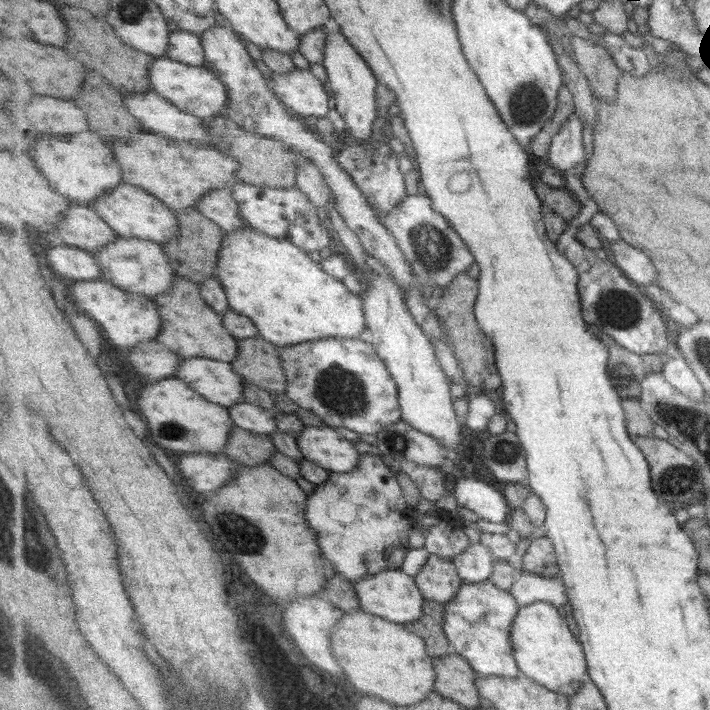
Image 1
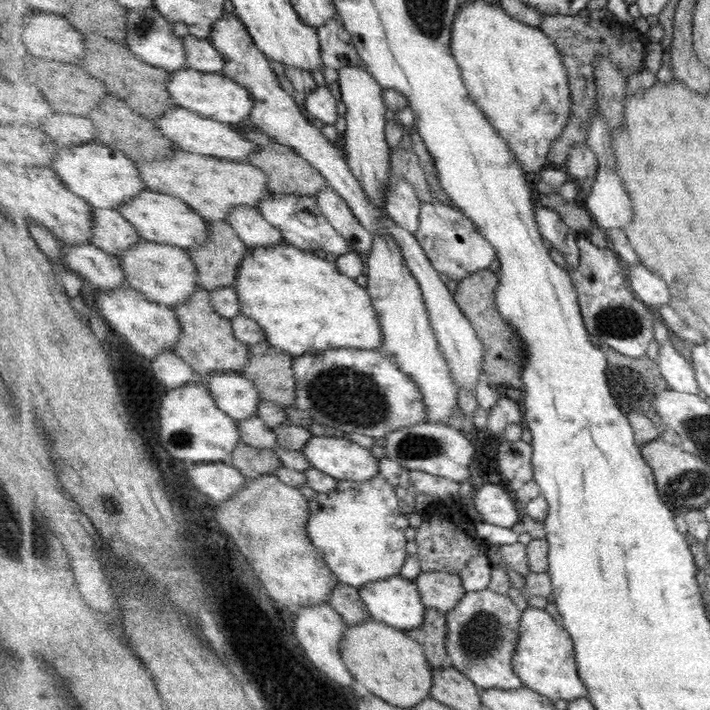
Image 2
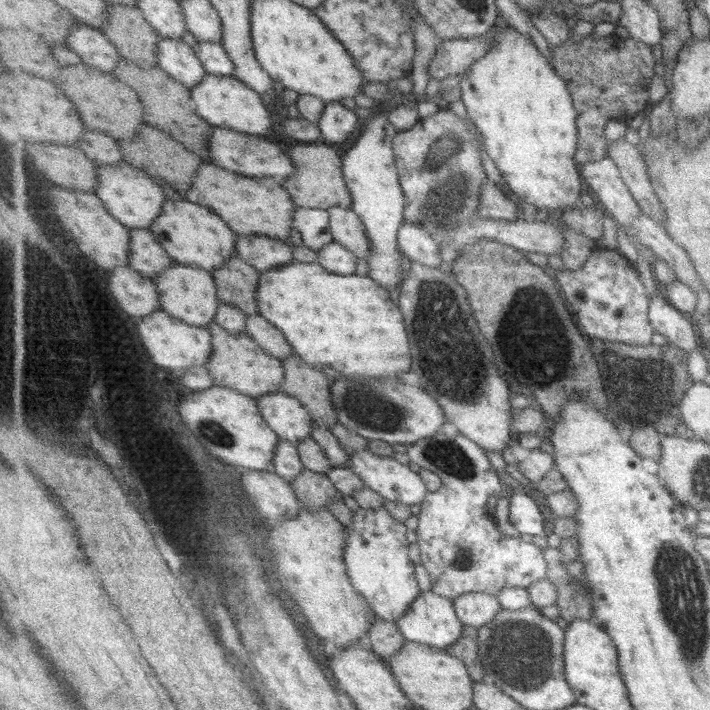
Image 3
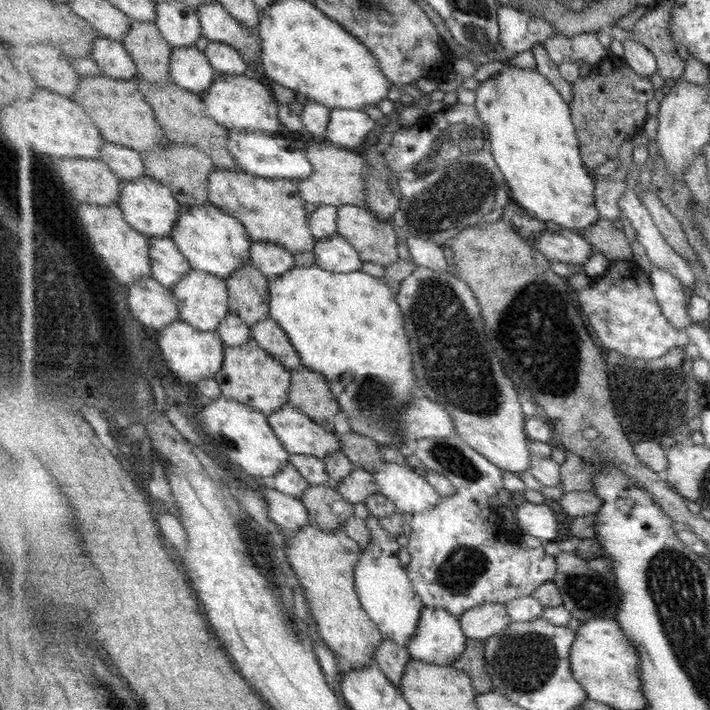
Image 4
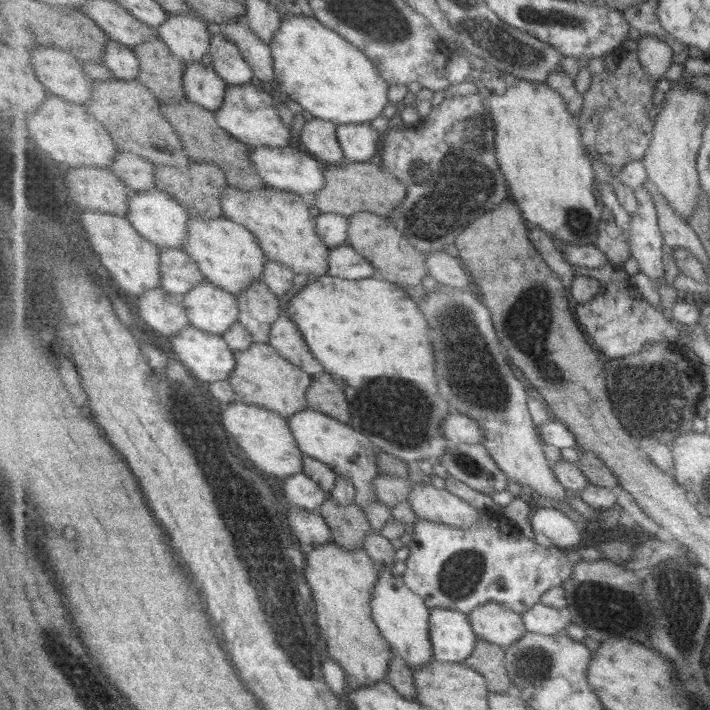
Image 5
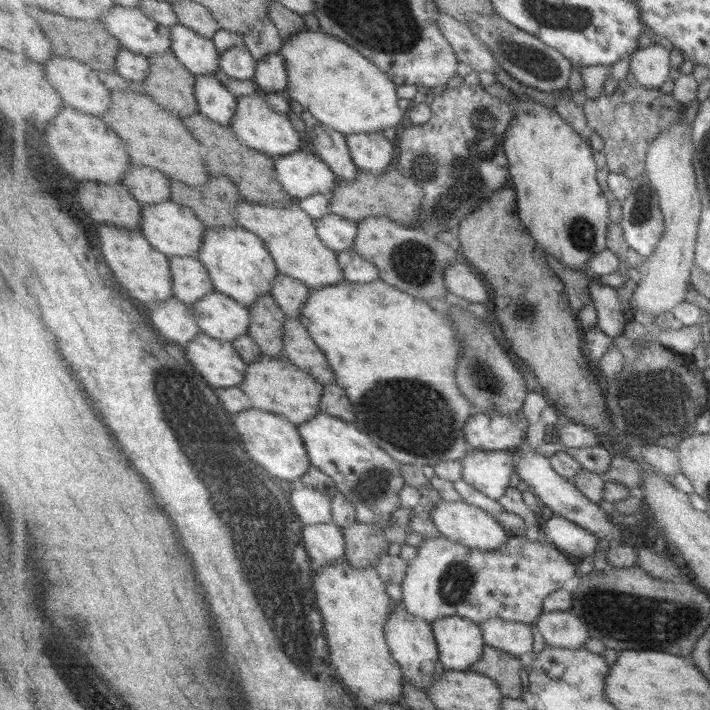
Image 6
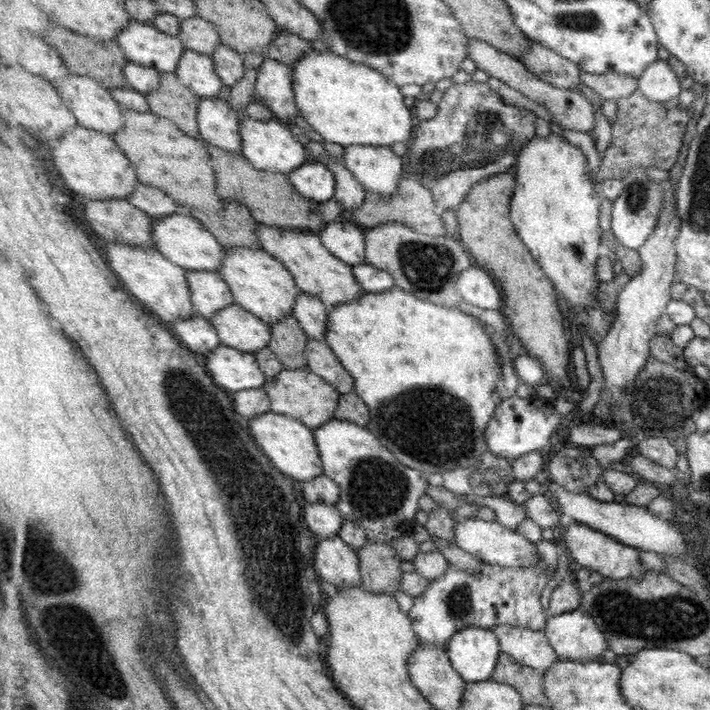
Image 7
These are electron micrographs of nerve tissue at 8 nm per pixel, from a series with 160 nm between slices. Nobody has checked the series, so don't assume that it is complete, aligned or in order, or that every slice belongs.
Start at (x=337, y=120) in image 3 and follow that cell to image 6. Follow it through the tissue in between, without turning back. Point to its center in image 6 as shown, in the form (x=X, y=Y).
(x=374, y=153)

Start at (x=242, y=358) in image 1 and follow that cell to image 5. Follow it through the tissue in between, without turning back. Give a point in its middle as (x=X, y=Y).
(x=327, y=396)

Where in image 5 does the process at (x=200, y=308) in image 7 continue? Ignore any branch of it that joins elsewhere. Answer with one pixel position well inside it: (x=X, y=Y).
(x=180, y=275)

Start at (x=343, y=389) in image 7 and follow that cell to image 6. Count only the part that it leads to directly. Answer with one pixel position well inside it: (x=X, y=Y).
(x=299, y=347)

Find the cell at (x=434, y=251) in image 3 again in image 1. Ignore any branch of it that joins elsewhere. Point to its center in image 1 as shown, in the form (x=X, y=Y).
(x=379, y=176)

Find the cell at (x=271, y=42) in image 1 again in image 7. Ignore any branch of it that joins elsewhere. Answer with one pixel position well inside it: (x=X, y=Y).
(x=350, y=105)

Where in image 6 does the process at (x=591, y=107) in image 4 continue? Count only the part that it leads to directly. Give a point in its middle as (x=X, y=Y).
(x=632, y=118)

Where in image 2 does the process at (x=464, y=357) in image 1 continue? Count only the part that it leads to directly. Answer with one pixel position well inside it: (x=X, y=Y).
(x=505, y=352)

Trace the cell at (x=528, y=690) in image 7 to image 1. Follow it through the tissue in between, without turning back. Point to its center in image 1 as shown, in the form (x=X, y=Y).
(x=432, y=626)

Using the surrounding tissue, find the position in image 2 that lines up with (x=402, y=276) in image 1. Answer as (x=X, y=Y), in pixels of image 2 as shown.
(x=413, y=277)

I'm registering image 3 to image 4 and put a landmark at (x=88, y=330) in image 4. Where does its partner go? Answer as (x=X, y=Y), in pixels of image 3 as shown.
(x=80, y=329)

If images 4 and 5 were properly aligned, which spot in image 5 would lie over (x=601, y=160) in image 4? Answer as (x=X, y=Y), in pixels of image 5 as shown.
(x=599, y=150)

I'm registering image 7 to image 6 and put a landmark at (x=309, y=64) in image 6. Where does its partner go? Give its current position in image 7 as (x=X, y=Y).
(x=297, y=72)

